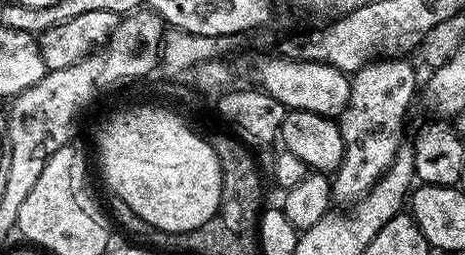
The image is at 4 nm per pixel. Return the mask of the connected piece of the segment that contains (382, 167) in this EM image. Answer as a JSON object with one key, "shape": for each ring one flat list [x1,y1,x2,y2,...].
{"shape":[[407,57,376,59,350,76,349,105,338,120,345,141,345,153,331,179,332,204,347,209,361,202,369,193,369,189,373,189,376,181,387,172,399,148,404,146,403,126,407,123,407,110,415,99,415,67,411,61]]}

